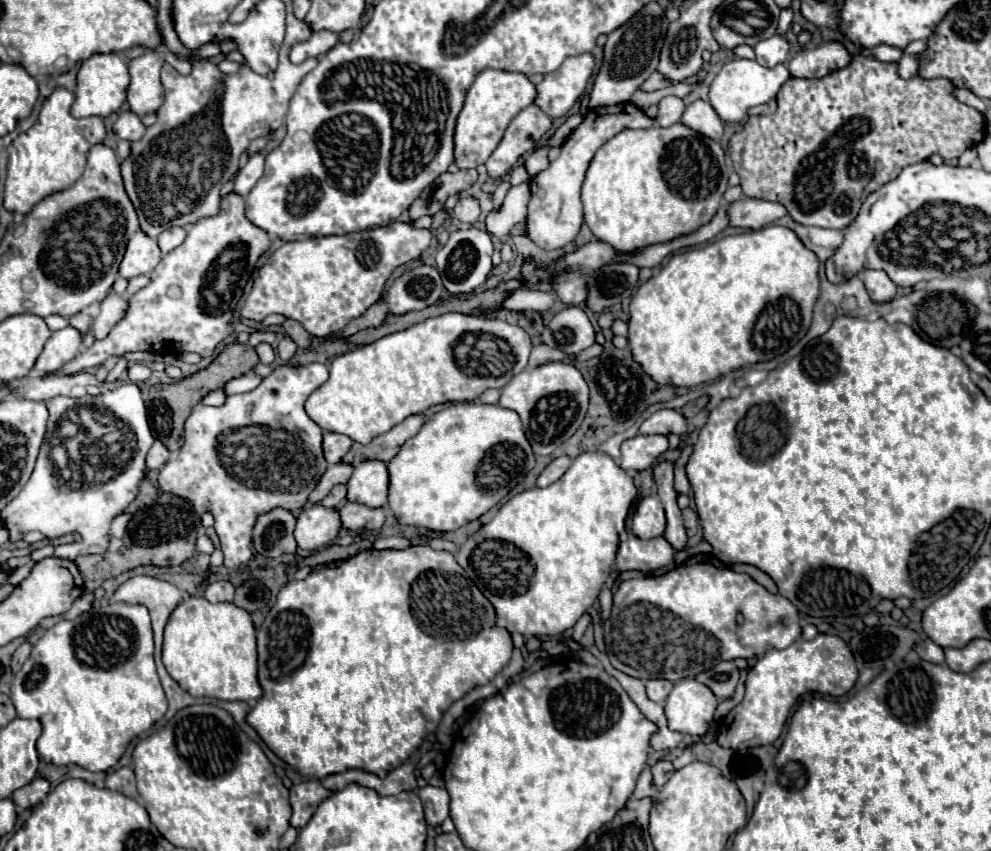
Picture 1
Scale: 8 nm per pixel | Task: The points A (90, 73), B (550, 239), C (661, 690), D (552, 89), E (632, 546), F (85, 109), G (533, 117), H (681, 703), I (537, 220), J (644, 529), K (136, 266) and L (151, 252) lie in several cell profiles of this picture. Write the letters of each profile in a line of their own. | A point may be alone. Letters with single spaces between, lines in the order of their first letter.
A F
B I
C
D
E
G
H
J
K L

